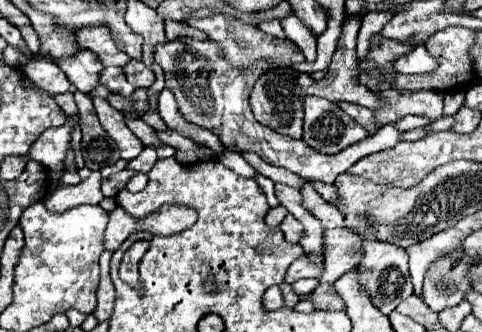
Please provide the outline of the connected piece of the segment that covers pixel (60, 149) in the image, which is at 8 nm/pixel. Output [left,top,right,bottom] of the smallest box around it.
[30,118,78,172]

